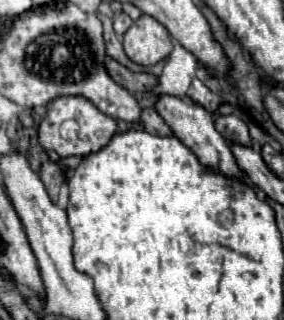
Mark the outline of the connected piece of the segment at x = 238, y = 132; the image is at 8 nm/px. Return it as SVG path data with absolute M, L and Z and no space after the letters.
M237 114L219 116L219 118L215 120L215 126L217 126L217 130L221 132L221 136L223 136L227 142L237 142L237 144L251 146L245 118L241 118L241 116L237 116Z

